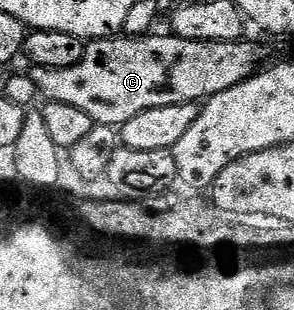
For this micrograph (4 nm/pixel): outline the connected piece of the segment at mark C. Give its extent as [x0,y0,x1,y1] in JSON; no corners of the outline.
[29,33,260,128]

